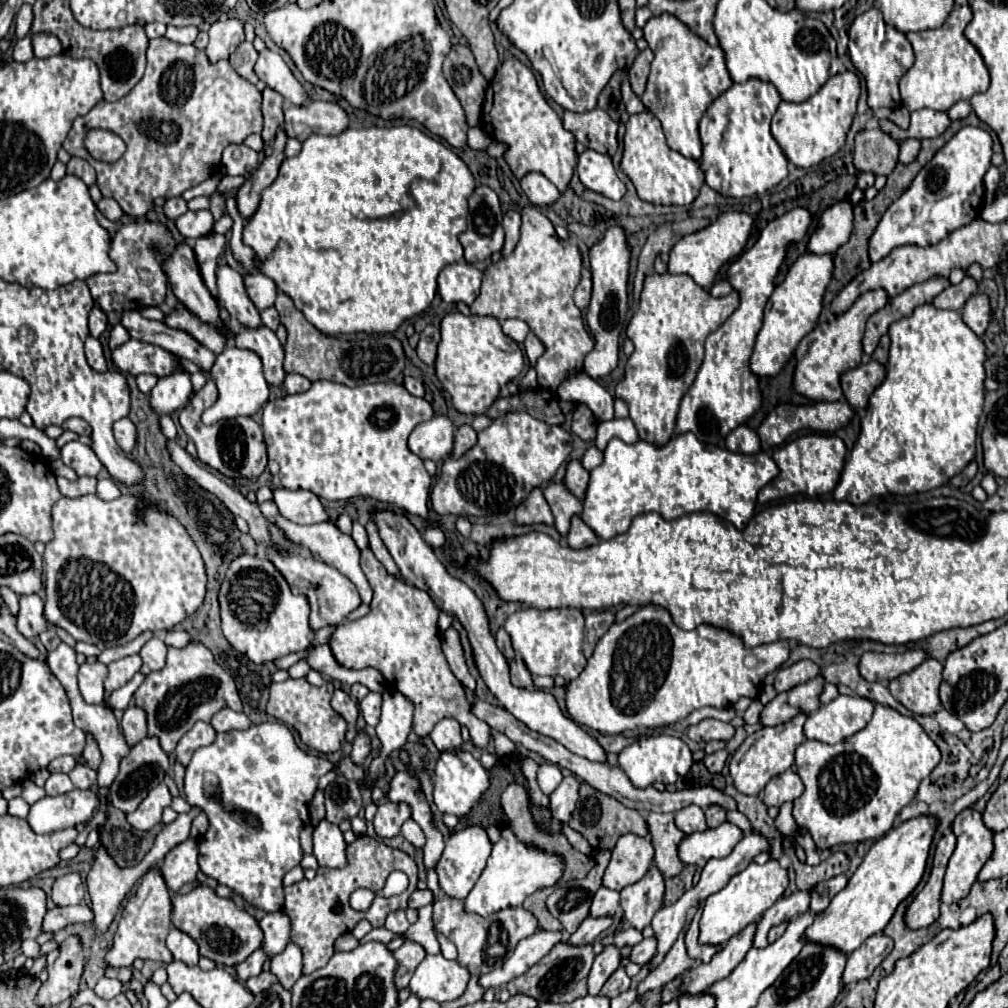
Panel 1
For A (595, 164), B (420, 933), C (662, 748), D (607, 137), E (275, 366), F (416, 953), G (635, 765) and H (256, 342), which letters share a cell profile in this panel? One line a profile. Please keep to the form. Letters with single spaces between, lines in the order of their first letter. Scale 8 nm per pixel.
A
B
C G
D
E H
F

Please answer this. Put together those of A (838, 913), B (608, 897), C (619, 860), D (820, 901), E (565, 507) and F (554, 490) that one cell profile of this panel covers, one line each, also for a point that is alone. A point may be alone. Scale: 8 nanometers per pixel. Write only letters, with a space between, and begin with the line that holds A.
A
B
C
D
E F

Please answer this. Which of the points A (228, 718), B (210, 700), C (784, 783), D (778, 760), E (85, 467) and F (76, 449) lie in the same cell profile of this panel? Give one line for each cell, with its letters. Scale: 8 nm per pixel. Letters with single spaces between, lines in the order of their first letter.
A
B
C
D
E F

